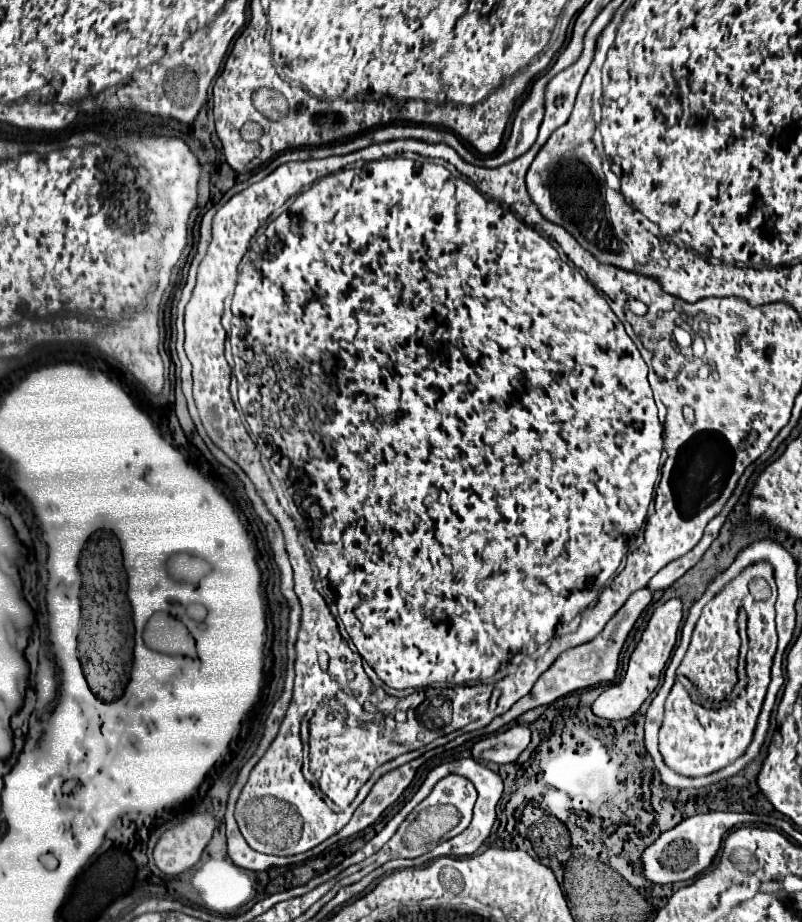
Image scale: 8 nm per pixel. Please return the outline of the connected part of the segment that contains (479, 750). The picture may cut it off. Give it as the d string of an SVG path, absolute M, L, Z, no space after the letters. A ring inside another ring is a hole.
M512 725L506 731L494 733L492 737L486 737L478 741L472 747L472 757L476 761L492 761L492 763L514 763L518 755L528 747L530 743L530 729L524 725Z

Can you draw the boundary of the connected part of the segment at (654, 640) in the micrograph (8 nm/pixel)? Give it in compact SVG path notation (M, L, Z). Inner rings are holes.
M670 599L664 605L656 607L644 633L640 643L636 645L636 649L630 655L628 661L628 671L624 675L624 679L612 687L608 687L594 703L592 703L592 713L596 717L608 719L608 721L620 721L620 719L628 719L632 717L640 705L652 695L652 691L658 687L660 683L660 673L666 667L666 661L670 659L670 653L674 649L676 643L676 633L682 621L682 603L678 599Z

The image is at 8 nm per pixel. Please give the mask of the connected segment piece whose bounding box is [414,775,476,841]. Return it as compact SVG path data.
M448 775L414 809L416 809L416 815L420 817L420 811L424 811L428 807L454 805L460 811L462 819L460 819L460 827L456 827L456 831L448 831L448 835L444 835L444 841L446 841L446 839L452 839L458 833L462 833L470 825L474 803L476 803L476 789L474 789L474 785L468 779L460 777L460 775Z

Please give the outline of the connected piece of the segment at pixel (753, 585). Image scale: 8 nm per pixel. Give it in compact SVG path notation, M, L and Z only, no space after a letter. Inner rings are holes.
M754 577L748 581L748 595L752 595L752 599L756 599L756 601L766 601L772 595L772 587L768 585L766 579Z

